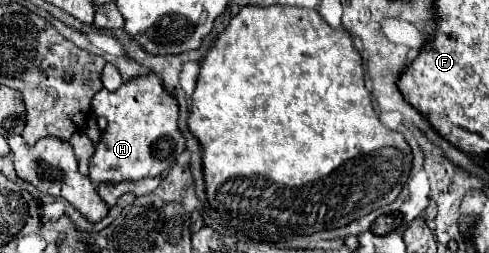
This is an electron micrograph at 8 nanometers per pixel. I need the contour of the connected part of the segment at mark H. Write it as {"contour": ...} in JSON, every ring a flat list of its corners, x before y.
{"contour":[[145,74,123,82,121,88,115,92,103,88,93,100,93,110,97,114,103,114,109,122,89,164,89,178,95,186,99,186,101,182,109,184,161,176,175,164,175,158,185,150,185,138,177,126,177,100,165,88,163,80,157,74]]}

